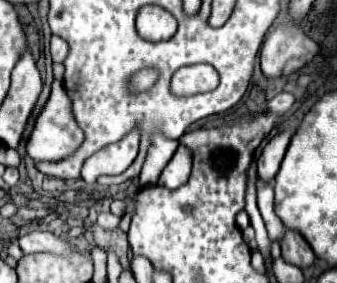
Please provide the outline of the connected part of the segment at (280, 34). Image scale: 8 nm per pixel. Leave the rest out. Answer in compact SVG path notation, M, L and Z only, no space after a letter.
M283 24L271 30L261 46L261 72L267 80L289 76L301 70L319 54L319 44L303 34L297 24Z

